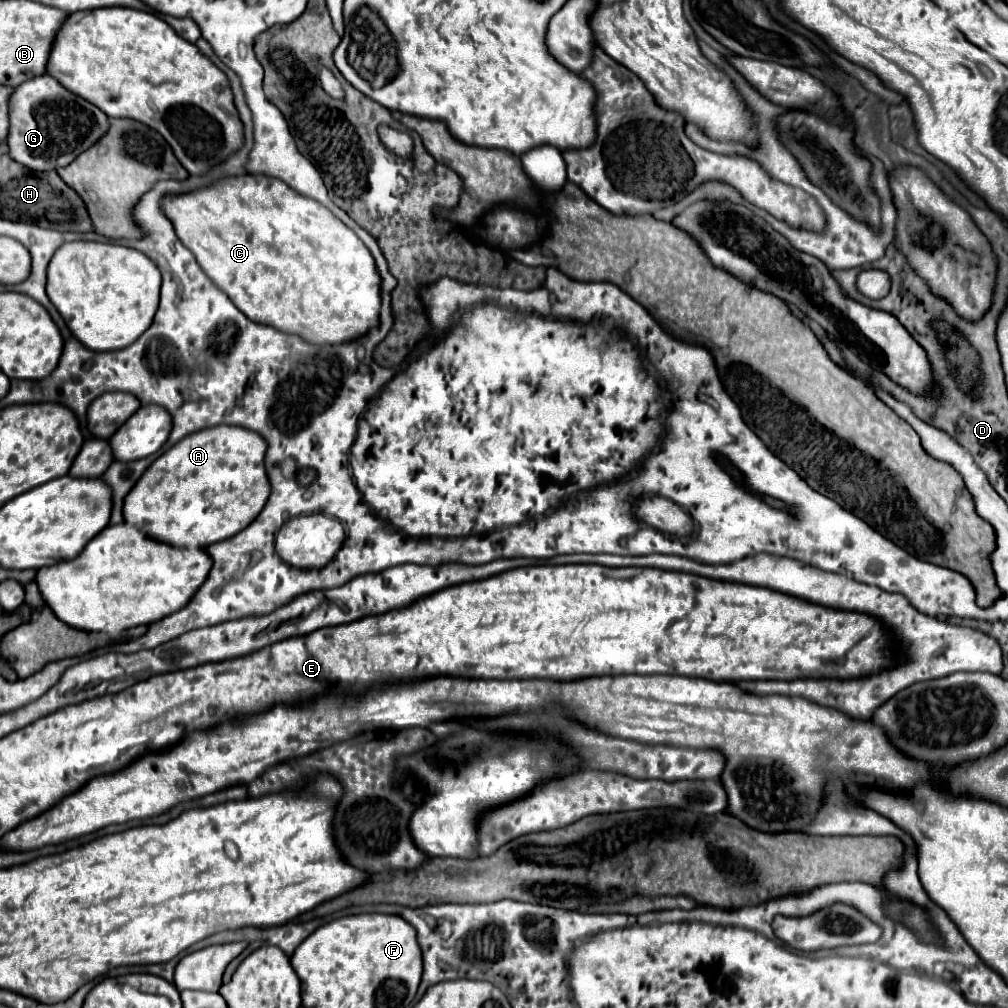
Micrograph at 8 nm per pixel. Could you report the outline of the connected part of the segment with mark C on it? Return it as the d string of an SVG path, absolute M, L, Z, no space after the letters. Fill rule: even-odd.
M264 175L228 177L228 179L222 179L222 181L218 181L210 187L194 191L194 193L166 197L164 199L164 213L168 215L168 219L172 219L178 239L194 253L194 257L196 257L198 265L202 267L202 271L234 301L234 305L248 319L252 319L256 323L262 323L262 325L270 325L270 327L274 327L282 333L288 333L288 335L298 335L310 345L344 345L344 343L350 343L350 341L356 341L356 339L368 335L372 329L376 329L380 325L382 277L376 269L376 261L374 261L372 253L368 249L364 249L364 243L360 241L360 237L352 229L348 229L336 215L332 215L324 205L296 193L294 189L284 185L284 181L264 177Z

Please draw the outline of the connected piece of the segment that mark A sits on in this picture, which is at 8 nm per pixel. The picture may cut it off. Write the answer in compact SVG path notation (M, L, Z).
M208 427L162 453L124 499L124 523L174 547L208 547L242 531L262 511L270 483L264 469L266 441L244 427Z

